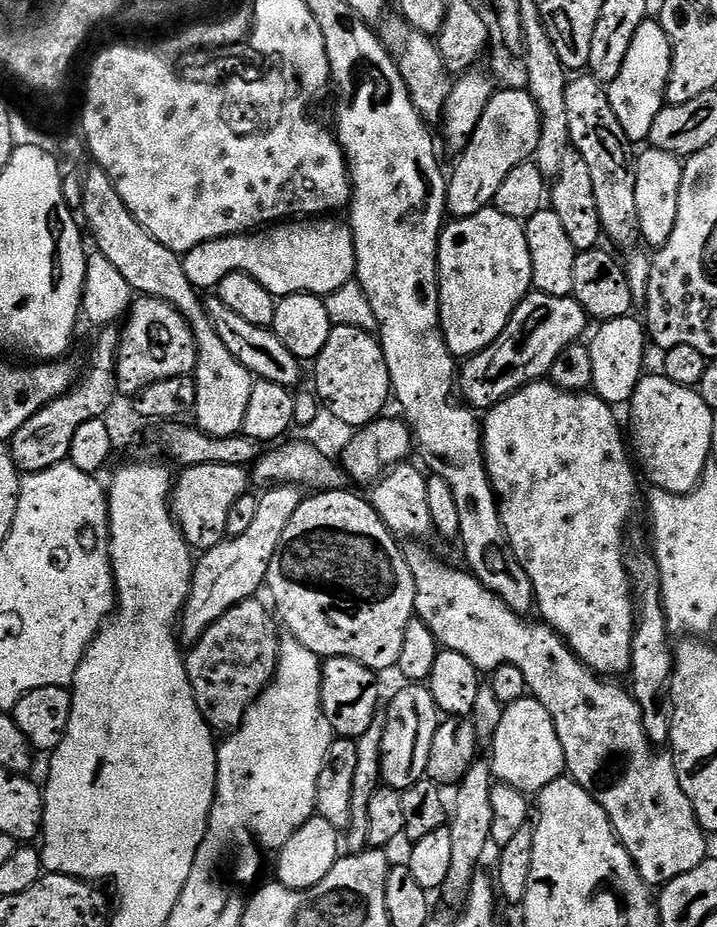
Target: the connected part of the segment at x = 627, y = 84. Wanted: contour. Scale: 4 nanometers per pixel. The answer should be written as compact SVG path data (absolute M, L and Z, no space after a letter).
M649 18L638 26L634 34L634 42L630 42L630 50L626 53L626 62L622 62L622 71L618 78L607 85L610 106L622 122L622 130L626 130L626 138L634 142L647 141L650 126L654 126L654 118L666 107L668 79L672 69L672 47L670 38L666 38L666 30L662 30L659 19Z

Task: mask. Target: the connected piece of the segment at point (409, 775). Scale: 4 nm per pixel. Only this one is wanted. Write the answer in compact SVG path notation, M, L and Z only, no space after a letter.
M408 682L386 704L386 730L382 734L382 780L387 787L406 789L425 779L434 734L442 721L434 694L420 682Z

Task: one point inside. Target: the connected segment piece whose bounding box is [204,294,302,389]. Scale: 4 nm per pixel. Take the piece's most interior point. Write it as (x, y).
(264, 354)

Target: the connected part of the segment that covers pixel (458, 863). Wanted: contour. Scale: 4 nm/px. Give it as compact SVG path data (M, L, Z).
M477 758L454 788L456 801L451 801L450 819L446 825L450 830L450 874L446 874L442 895L455 906L463 905L472 880L478 874L479 868L476 867L484 851L492 844L490 829L494 826L494 805L490 802L490 790L493 783L491 763L487 759Z

